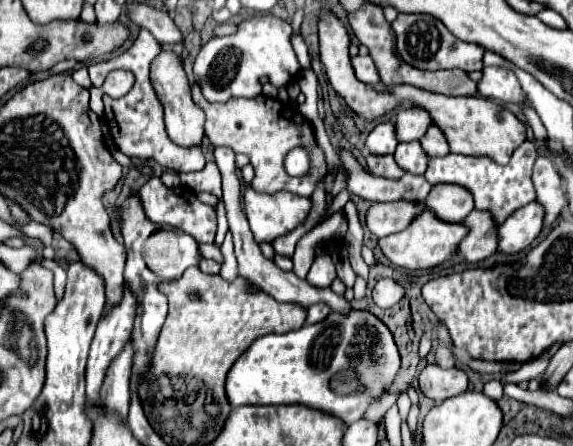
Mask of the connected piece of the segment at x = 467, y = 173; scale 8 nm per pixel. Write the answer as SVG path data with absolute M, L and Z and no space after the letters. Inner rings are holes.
M525 141L521 147L517 147L517 151L513 153L511 161L505 167L493 163L489 157L471 157L471 155L449 153L445 157L433 157L429 161L425 179L431 185L455 183L455 185L469 189L475 197L475 207L481 211L491 211L493 217L499 223L503 223L513 211L535 201L535 189L531 183L531 169L533 169L535 157L537 157L537 147L531 141Z

